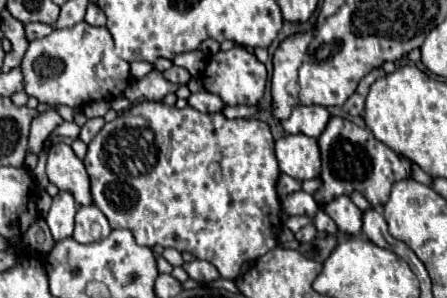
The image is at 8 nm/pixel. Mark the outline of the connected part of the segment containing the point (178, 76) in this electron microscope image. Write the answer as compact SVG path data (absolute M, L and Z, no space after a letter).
M176 65L168 71L164 71L164 77L176 85L186 85L190 81L190 73L184 67L176 67Z

